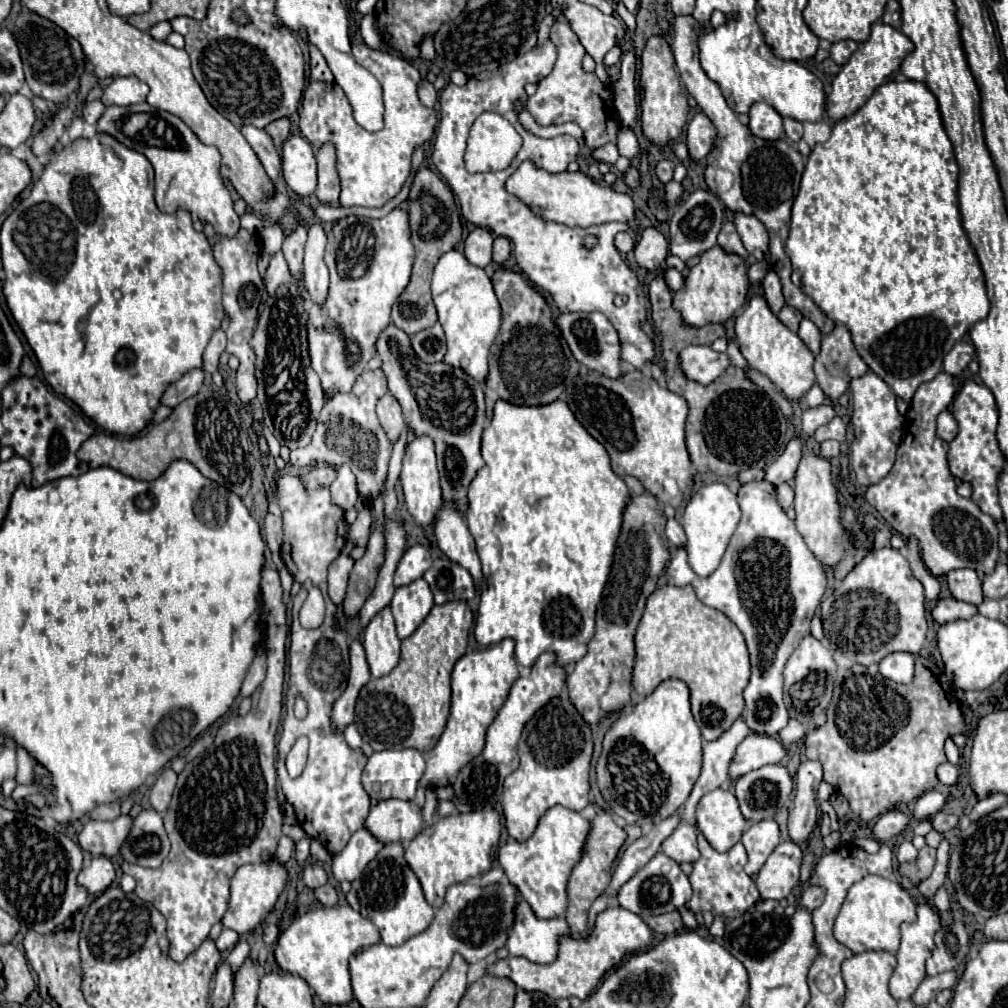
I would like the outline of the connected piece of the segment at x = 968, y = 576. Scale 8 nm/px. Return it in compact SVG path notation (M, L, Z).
M970 568L952 570L952 572L948 572L946 578L948 578L948 588L954 598L974 604L974 606L982 604L984 596L980 590L980 578L974 570L970 570Z

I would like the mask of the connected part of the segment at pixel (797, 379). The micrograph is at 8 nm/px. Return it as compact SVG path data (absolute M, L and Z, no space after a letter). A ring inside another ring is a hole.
M752 296L748 304L744 306L744 312L736 316L734 324L736 340L740 346L742 356L748 360L750 368L758 370L760 374L768 376L790 400L802 398L810 386L814 384L814 356L806 348L806 344L798 338L798 334L790 332L772 310L768 310L768 302L764 302L762 296Z

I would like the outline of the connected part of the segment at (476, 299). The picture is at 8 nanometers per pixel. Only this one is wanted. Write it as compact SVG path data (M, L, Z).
M452 250L452 252L446 252L440 256L436 268L434 268L434 276L432 276L432 298L434 298L434 304L436 304L436 310L438 310L438 320L446 332L446 340L448 340L448 352L444 356L444 362L450 364L450 366L456 366L456 368L462 368L464 372L468 372L472 378L476 380L486 380L486 374L488 374L488 352L490 352L490 346L498 334L498 328L500 328L500 304L496 300L496 294L494 294L494 286L492 286L492 280L488 278L488 274L484 272L484 268L478 268L478 266L472 266L466 258L464 258L464 252L460 250Z

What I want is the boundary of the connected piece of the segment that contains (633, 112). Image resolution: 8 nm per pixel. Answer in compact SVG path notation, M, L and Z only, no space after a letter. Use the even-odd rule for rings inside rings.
M633 47L621 58L619 82L614 82L611 89L614 94L614 108L618 111L621 124L632 128L637 120L638 102L635 87L637 58Z

